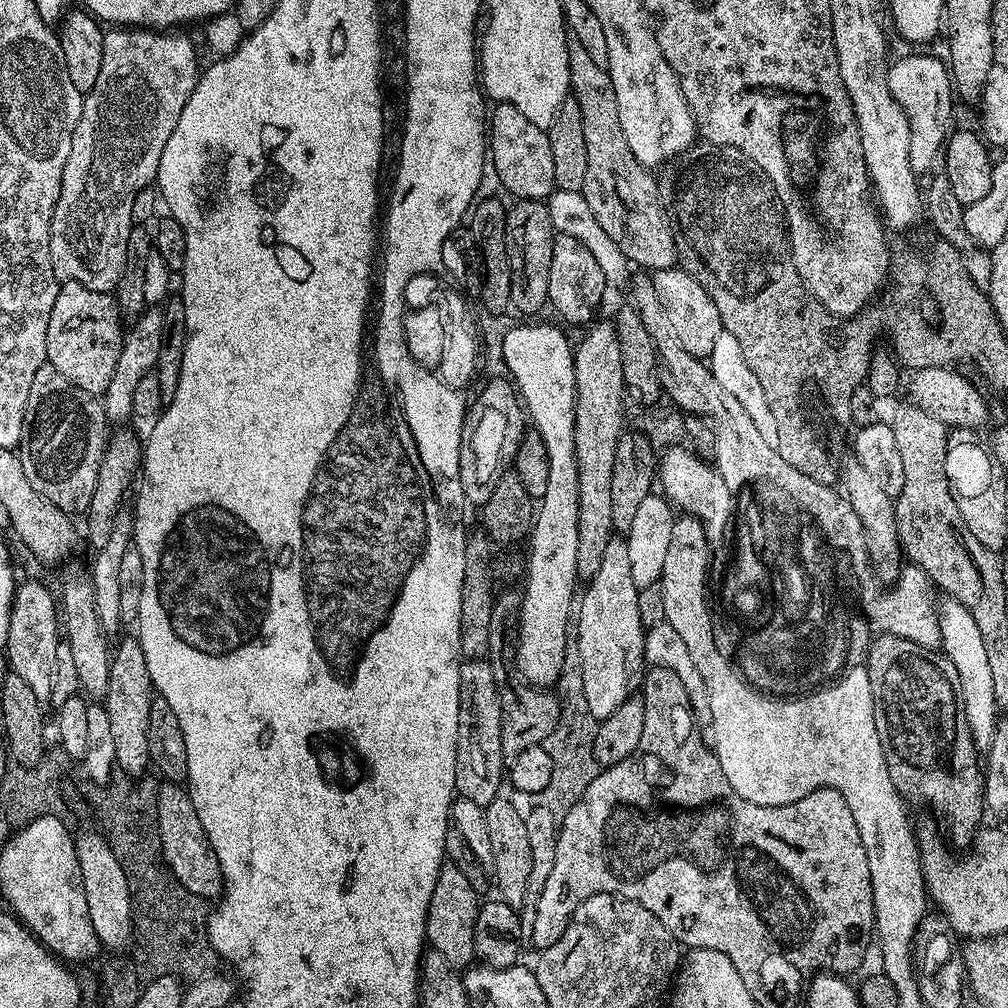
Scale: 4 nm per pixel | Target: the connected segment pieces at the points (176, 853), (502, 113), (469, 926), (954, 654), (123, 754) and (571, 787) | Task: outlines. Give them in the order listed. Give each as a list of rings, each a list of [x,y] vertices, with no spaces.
[[[164,782],[159,785],[156,801],[158,802],[158,834],[162,842],[162,854],[168,868],[190,890],[190,894],[200,897],[205,902],[212,902],[223,893],[224,875],[218,862],[218,854],[208,841],[206,830],[194,810],[187,787],[176,782]]]
[[[497,103],[496,109],[490,112],[490,127],[486,132],[486,144],[490,149],[490,168],[496,171],[496,176],[500,179],[500,184],[506,191],[516,200],[543,200],[547,201],[548,197],[556,191],[557,186],[554,182],[554,158],[550,151],[550,138],[547,131],[538,126],[534,126],[534,122],[530,122],[530,118],[526,118],[526,114],[522,114],[518,110],[514,110],[514,106],[509,104]]]
[[[445,863],[438,874],[438,882],[434,882],[434,894],[430,894],[430,906],[426,918],[426,940],[431,951],[442,954],[446,962],[457,970],[467,970],[473,967],[476,960],[474,950],[474,930],[480,923],[482,907],[481,893],[470,886],[466,874],[458,870],[454,863]]]
[[[951,598],[941,599],[936,613],[940,627],[940,648],[952,663],[951,671],[958,685],[958,699],[968,729],[972,732],[972,740],[976,743],[977,749],[987,750],[996,733],[998,705],[994,698],[994,681],[990,679],[990,662],[986,662],[986,642],[982,642],[982,632],[978,630],[970,610],[966,610],[962,602]]]
[[[135,635],[126,637],[117,648],[115,645],[111,653],[110,686],[102,703],[110,714],[114,758],[117,769],[125,777],[140,778],[150,768],[150,706],[154,699],[150,666],[146,666],[146,654],[142,654],[142,646]]]
[[[569,642],[566,646],[558,684],[559,687],[564,687],[560,721],[543,743],[546,754],[550,754],[550,762],[554,762],[554,774],[550,774],[550,782],[546,782],[542,800],[553,809],[567,810],[574,806],[574,802],[578,802],[578,798],[582,798],[582,794],[586,794],[586,786],[590,786],[590,782],[594,782],[594,778],[602,770],[602,765],[594,758],[594,734],[598,721],[590,714],[586,690],[582,690],[582,662],[578,646],[574,642]]]

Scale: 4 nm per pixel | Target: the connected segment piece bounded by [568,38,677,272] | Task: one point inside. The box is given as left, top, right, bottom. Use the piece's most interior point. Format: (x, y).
(624, 197)

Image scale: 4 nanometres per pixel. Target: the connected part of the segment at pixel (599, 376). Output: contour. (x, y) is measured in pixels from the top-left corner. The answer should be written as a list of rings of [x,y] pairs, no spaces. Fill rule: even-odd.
[[[611,319],[600,320],[587,325],[584,337],[580,345],[575,345],[572,357],[574,358],[574,386],[576,387],[576,409],[574,410],[574,454],[578,462],[578,577],[581,581],[590,582],[594,574],[598,574],[598,566],[602,566],[602,558],[606,552],[606,542],[614,535],[612,527],[612,515],[610,514],[610,477],[614,475],[614,453],[618,450],[618,438],[626,430],[624,424],[624,404],[626,405],[626,393],[624,391],[624,379],[622,378],[622,350],[618,342],[616,325]]]

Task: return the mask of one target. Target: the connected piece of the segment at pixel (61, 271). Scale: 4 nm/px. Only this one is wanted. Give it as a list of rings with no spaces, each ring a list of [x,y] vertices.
[[[116,26],[104,33],[104,45],[102,46],[102,70],[98,70],[98,82],[84,96],[84,105],[78,126],[74,130],[74,138],[70,146],[70,158],[66,158],[66,166],[62,174],[62,186],[60,197],[56,203],[56,209],[52,215],[52,229],[50,230],[50,262],[54,266],[54,274],[57,281],[73,280],[90,290],[115,293],[118,286],[118,278],[122,278],[122,270],[126,266],[128,257],[128,239],[134,227],[132,221],[132,207],[136,204],[136,195],[147,184],[151,185],[156,179],[158,162],[162,158],[162,150],[166,150],[166,141],[170,134],[174,134],[174,126],[178,126],[178,118],[182,114],[182,106],[186,106],[186,98],[194,90],[198,79],[198,67],[196,68],[196,48],[184,36],[172,36],[168,30],[153,30],[150,28],[138,28],[135,26]]]

